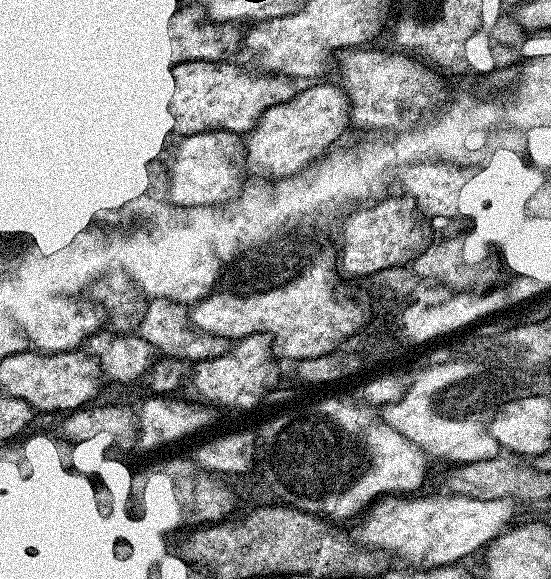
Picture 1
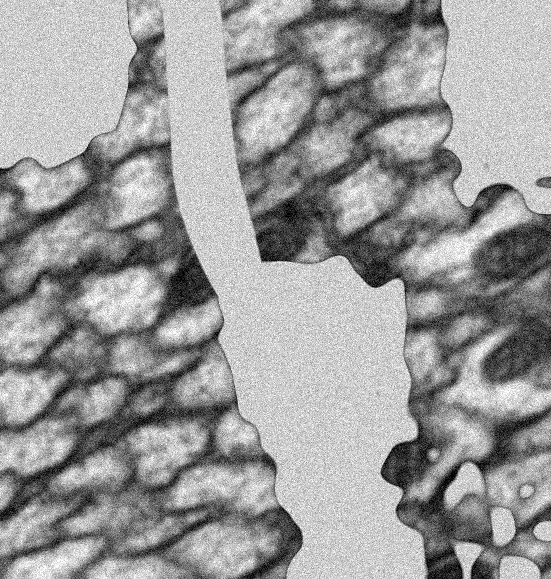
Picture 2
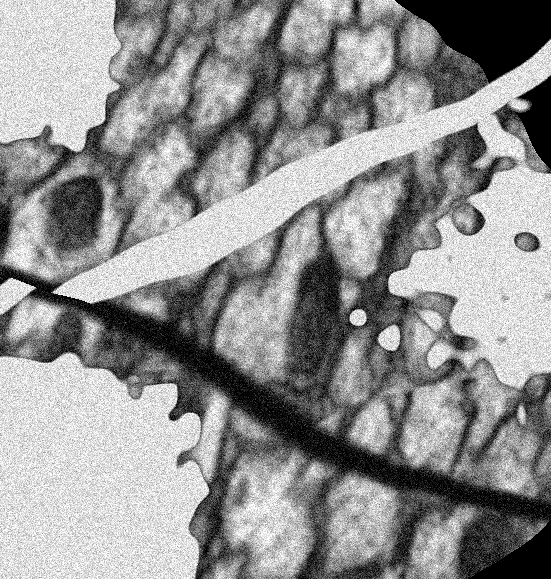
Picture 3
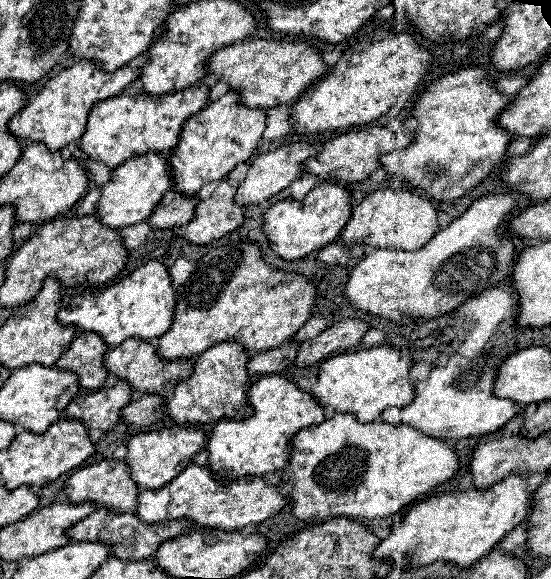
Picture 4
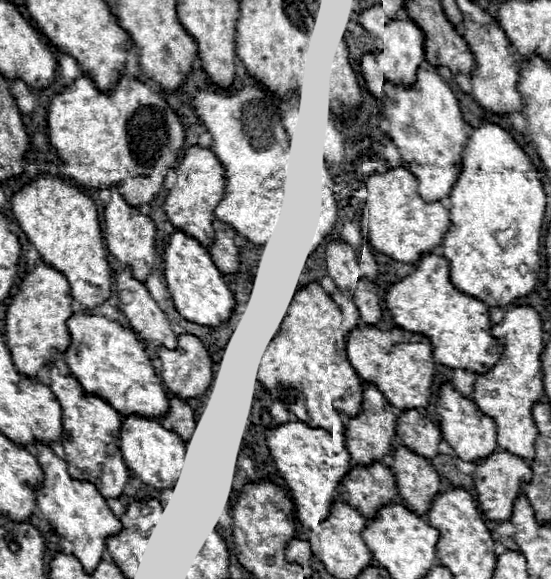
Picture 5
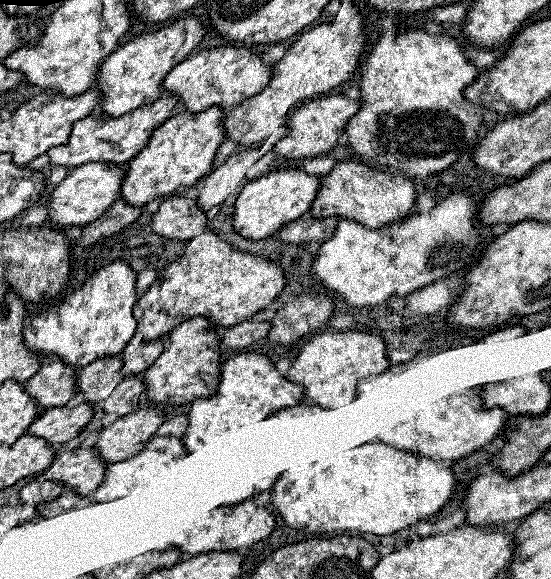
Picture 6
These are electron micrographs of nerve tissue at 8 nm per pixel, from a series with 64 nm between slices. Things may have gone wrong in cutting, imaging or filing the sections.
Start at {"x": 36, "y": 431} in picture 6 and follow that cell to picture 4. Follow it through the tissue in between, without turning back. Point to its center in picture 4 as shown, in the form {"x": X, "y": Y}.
{"x": 100, "y": 411}

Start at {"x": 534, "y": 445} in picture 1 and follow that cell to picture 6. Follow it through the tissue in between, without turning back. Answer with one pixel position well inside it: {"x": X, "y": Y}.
{"x": 521, "y": 388}

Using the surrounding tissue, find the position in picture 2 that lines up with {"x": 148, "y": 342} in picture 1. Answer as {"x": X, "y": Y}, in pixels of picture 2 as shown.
{"x": 124, "y": 374}

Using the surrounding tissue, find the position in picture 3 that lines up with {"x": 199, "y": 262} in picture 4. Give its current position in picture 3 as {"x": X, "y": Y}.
{"x": 339, "y": 307}

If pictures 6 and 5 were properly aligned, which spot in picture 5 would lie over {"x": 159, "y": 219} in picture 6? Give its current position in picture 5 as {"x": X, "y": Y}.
{"x": 190, "y": 391}

